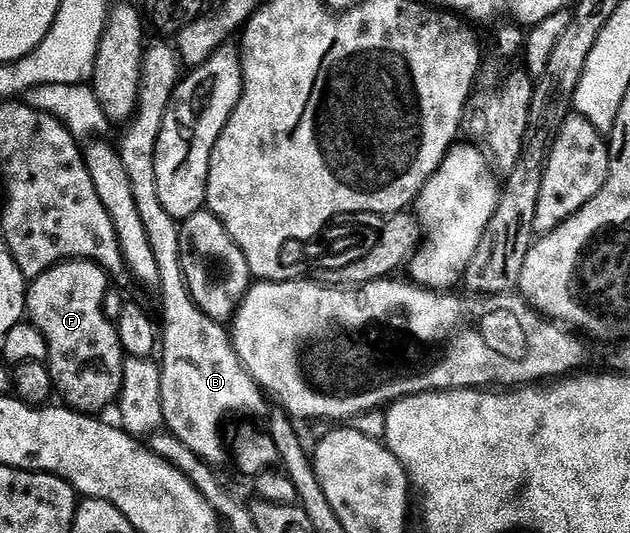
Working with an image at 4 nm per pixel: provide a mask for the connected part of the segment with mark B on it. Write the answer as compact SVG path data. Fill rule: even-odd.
M149 45L144 51L144 61L140 63L140 95L136 105L136 113L128 119L120 134L118 149L122 168L126 168L126 176L130 178L130 188L134 190L134 204L138 204L138 217L146 227L146 240L150 240L150 249L158 259L158 274L160 276L160 308L164 312L162 322L162 349L158 354L158 365L162 376L162 416L167 433L173 434L190 452L208 463L213 468L219 468L224 462L224 434L220 429L231 414L260 414L264 410L266 395L258 383L248 375L236 350L231 345L229 333L221 323L206 316L190 296L184 273L180 267L180 227L181 223L172 218L158 200L157 184L154 180L154 160L158 136L162 132L162 120L172 103L172 94L176 84L182 77L182 63L177 51L171 45Z

